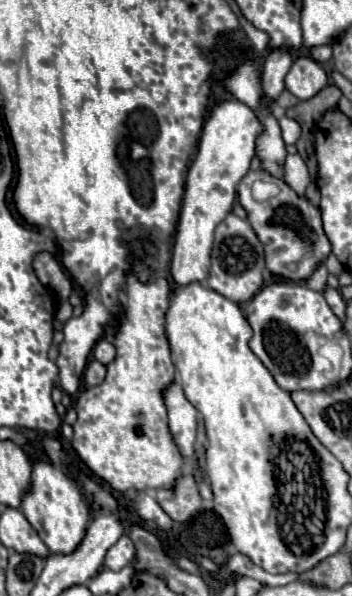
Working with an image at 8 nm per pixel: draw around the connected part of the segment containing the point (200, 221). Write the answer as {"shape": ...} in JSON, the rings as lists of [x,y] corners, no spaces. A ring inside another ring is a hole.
{"shape":[[[235,100],[217,104],[211,112],[211,118],[205,122],[197,156],[187,172],[183,206],[175,232],[171,274],[177,284],[185,286],[189,282],[207,280],[215,226],[231,212],[235,202],[235,188],[239,180],[249,172],[257,148],[257,138],[261,134],[263,124],[255,116],[255,112],[249,106]]]}

